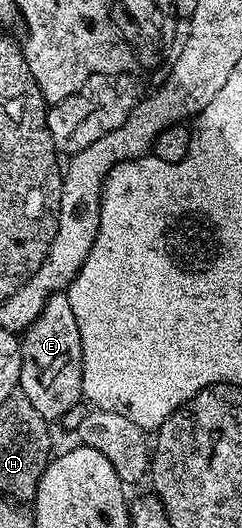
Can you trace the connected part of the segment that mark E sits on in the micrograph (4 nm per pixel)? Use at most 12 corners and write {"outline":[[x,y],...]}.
{"outline":[[67,293],[23,331],[18,389],[60,420],[84,393]]}

